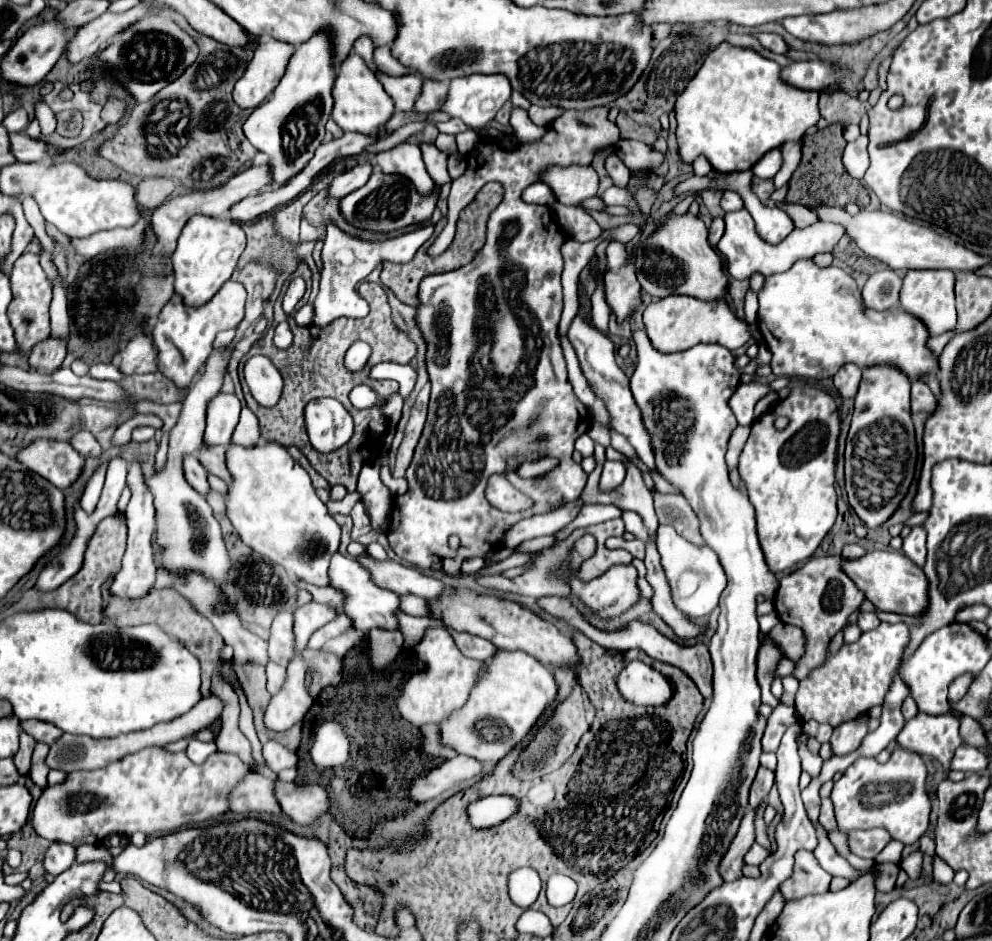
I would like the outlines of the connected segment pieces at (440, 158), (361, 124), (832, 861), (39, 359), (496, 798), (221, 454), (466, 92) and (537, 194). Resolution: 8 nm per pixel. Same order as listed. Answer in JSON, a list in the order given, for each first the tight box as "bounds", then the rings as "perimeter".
[{"bounds":[419,143,451,185],"perimeter":[[[419,143],[419,149],[423,153],[425,167],[429,169],[429,175],[437,185],[445,185],[451,181],[447,175],[447,153],[439,151],[433,143]]]},{"bounds":[333,53,395,133],"perimeter":[[[349,53],[339,69],[337,69],[337,79],[333,85],[333,121],[343,129],[343,131],[359,131],[359,133],[375,133],[389,117],[393,115],[395,107],[391,97],[385,93],[383,85],[377,81],[375,73],[365,65],[365,61],[357,53]]]},{"bounds":[815,823,863,881],"perimeter":[[[815,823],[815,829],[817,829],[817,833],[819,833],[819,845],[817,845],[817,849],[815,849],[815,857],[817,857],[819,865],[821,865],[827,873],[847,877],[849,881],[853,881],[853,879],[857,879],[859,875],[863,875],[861,871],[855,871],[855,869],[835,851],[835,847],[831,845],[831,841],[827,839],[825,829],[823,829],[819,823]]]},{"bounds":[29,337,67,373],"perimeter":[[[49,337],[47,341],[39,343],[33,349],[33,353],[29,355],[29,365],[31,369],[41,373],[55,373],[61,367],[65,355],[67,355],[67,343]]]},{"bounds":[467,795,519,829],"perimeter":[[[489,795],[469,803],[467,819],[475,829],[491,829],[507,821],[519,809],[517,799],[511,795]]]},{"bounds":[197,443,231,481],"perimeter":[[[203,443],[201,449],[199,449],[199,453],[197,453],[197,459],[201,461],[201,465],[203,465],[209,473],[221,477],[223,481],[231,481],[231,475],[229,475],[227,465],[225,465],[225,447],[223,447],[223,445],[205,447],[205,443]]]},{"bounds":[437,73,511,141],"perimeter":[[[495,73],[495,75],[469,75],[469,77],[461,77],[461,79],[451,81],[447,99],[437,111],[447,113],[449,117],[459,117],[483,141],[489,141],[491,135],[485,131],[485,125],[495,119],[497,111],[509,101],[509,97],[511,97],[511,85],[509,85],[509,79],[505,75],[501,75],[501,73]]]},{"bounds":[521,183,555,205],"perimeter":[[[533,183],[525,189],[525,193],[521,193],[521,199],[525,203],[537,203],[537,205],[553,205],[555,203],[555,195],[553,191],[545,185],[545,183]]]}]

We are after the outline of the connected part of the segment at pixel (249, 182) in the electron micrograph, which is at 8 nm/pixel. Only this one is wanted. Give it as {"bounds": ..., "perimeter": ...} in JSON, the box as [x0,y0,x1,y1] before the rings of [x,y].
{"bounds":[151,165,271,255],"perimeter":[[[259,165],[259,167],[249,167],[241,173],[237,173],[235,177],[231,177],[229,183],[215,187],[211,191],[191,191],[189,195],[181,195],[181,197],[171,197],[169,201],[165,201],[161,207],[157,207],[151,215],[151,227],[157,235],[157,249],[163,249],[167,255],[171,255],[175,251],[177,245],[177,237],[183,229],[183,225],[193,217],[193,215],[209,215],[209,217],[221,217],[225,215],[237,201],[245,199],[247,195],[259,193],[263,187],[267,187],[271,181],[269,175],[269,165]]]}

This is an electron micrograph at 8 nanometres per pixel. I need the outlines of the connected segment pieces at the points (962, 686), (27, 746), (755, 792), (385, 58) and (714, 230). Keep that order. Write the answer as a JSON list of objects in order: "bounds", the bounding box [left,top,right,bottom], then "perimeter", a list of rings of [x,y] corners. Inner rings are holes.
[{"bounds":[949,673,972,701],"perimeter":[[[965,673],[965,675],[959,677],[957,681],[953,681],[953,685],[949,687],[949,699],[951,699],[951,701],[959,701],[959,699],[967,693],[967,689],[969,689],[971,682],[972,675],[970,673]]]},{"bounds":[13,733,35,775],"perimeter":[[[21,733],[21,747],[19,747],[17,755],[13,757],[13,761],[17,763],[17,769],[21,771],[21,775],[27,775],[27,773],[29,773],[29,765],[31,765],[33,747],[35,747],[35,741],[33,741],[27,733]]]},{"bounds":[748,765,775,809],"perimeter":[[[761,765],[749,791],[748,803],[750,809],[755,809],[761,802],[761,799],[765,799],[765,797],[769,795],[769,791],[771,791],[771,787],[773,787],[773,779],[775,779],[773,771],[769,771],[767,767]]]},{"bounds":[373,47,409,75],"perimeter":[[[377,47],[375,55],[373,55],[373,61],[375,61],[377,69],[381,69],[381,71],[385,71],[389,75],[405,75],[405,73],[409,73],[397,59],[391,57],[389,47]]]},{"bounds":[709,219,725,247],"perimeter":[[[713,219],[711,227],[709,227],[709,245],[711,245],[711,247],[715,247],[715,245],[719,243],[721,235],[723,235],[723,227],[725,227],[723,219]]]}]

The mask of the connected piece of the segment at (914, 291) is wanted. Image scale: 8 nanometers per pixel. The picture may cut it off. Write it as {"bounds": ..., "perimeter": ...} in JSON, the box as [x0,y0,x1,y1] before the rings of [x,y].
{"bounds":[901,271,957,335],"perimeter":[[[907,271],[901,287],[901,309],[909,311],[919,321],[925,321],[929,335],[941,335],[955,331],[957,313],[955,313],[955,277],[953,271]]]}

